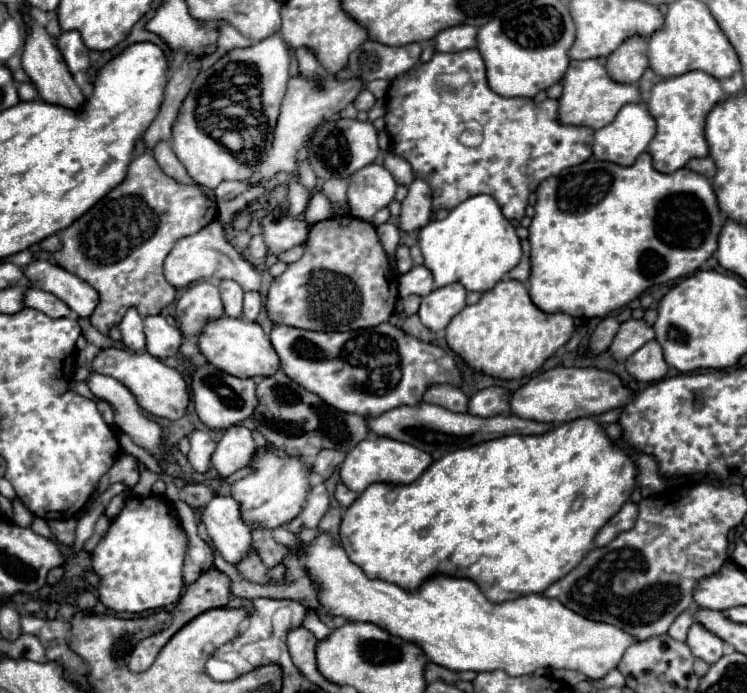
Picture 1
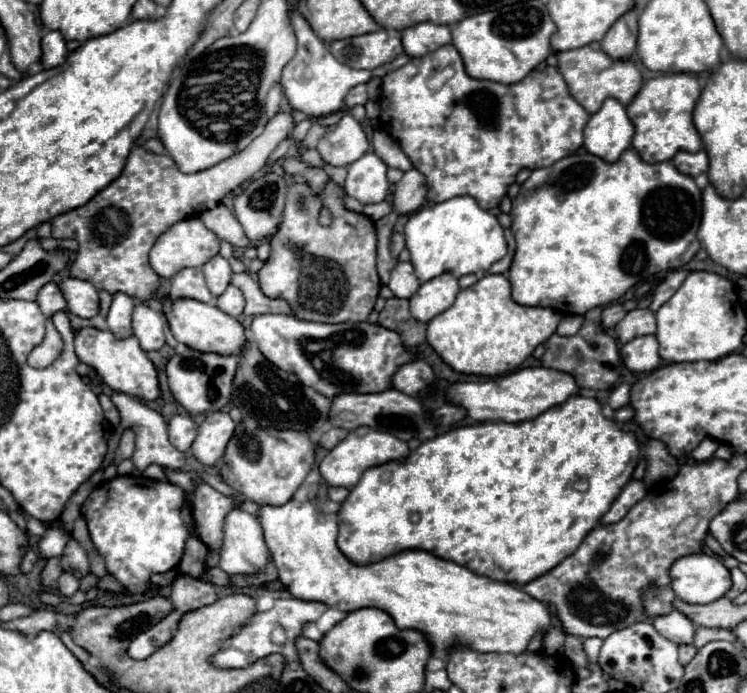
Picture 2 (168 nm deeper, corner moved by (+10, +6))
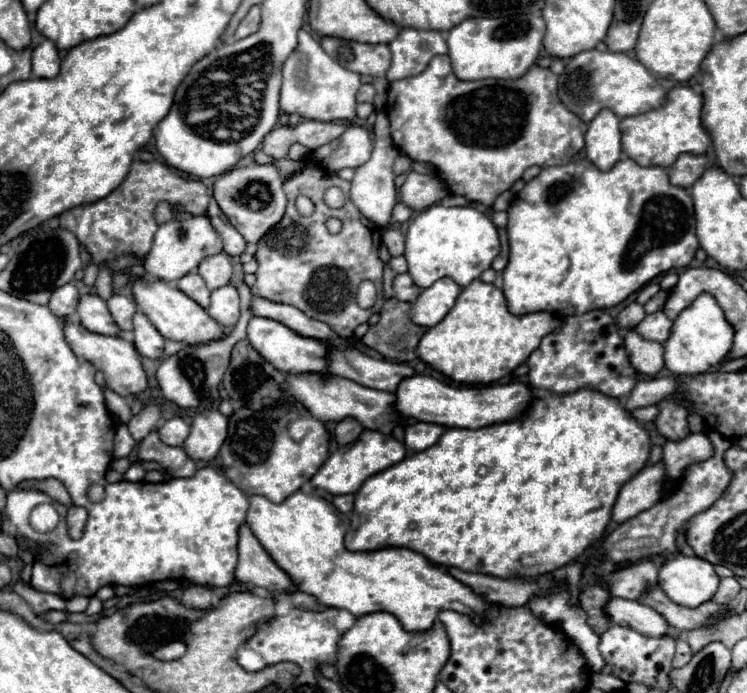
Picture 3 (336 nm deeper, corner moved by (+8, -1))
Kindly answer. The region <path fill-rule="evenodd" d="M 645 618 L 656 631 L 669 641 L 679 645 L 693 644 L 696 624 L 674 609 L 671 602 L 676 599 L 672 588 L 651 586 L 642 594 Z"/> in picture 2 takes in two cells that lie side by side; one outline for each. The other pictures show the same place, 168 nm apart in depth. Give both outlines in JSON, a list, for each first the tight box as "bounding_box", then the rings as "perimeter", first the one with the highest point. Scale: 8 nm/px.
[{"bounding_box":[642,586,676,616],"perimeter":[[[651,586],[642,594],[645,612],[651,616],[667,615],[673,611],[671,602],[676,599],[672,588],[663,586]]]},{"bounding_box":[645,609,696,645],"perimeter":[[[673,609],[667,615],[651,616],[645,614],[645,618],[656,628],[656,631],[669,641],[679,645],[693,644],[696,624],[688,617],[683,616],[677,609]]]}]

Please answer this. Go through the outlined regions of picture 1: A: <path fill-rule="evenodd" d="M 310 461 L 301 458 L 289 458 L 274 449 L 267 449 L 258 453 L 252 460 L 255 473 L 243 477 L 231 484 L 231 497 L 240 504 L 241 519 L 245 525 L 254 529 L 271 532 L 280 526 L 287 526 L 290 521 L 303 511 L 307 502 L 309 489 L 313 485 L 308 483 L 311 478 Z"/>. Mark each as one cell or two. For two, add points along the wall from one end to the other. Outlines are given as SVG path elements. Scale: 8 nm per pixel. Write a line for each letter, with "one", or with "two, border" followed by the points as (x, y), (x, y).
A: one

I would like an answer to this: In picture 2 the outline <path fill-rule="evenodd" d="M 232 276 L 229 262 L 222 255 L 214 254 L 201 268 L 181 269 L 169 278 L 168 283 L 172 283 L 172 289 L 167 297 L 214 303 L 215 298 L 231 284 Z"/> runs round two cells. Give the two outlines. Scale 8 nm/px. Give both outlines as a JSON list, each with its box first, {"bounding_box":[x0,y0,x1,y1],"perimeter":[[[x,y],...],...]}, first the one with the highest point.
[{"bounding_box":[201,254,233,298],"perimeter":[[[214,254],[214,257],[201,266],[203,277],[205,277],[208,290],[214,298],[224,293],[231,284],[233,271],[229,262],[222,255]]]},{"bounding_box":[167,268,215,302],"perimeter":[[[201,268],[181,269],[172,278],[169,278],[168,283],[172,283],[172,289],[170,289],[170,293],[167,293],[169,298],[187,298],[202,302],[215,302],[214,295],[208,290]]]}]

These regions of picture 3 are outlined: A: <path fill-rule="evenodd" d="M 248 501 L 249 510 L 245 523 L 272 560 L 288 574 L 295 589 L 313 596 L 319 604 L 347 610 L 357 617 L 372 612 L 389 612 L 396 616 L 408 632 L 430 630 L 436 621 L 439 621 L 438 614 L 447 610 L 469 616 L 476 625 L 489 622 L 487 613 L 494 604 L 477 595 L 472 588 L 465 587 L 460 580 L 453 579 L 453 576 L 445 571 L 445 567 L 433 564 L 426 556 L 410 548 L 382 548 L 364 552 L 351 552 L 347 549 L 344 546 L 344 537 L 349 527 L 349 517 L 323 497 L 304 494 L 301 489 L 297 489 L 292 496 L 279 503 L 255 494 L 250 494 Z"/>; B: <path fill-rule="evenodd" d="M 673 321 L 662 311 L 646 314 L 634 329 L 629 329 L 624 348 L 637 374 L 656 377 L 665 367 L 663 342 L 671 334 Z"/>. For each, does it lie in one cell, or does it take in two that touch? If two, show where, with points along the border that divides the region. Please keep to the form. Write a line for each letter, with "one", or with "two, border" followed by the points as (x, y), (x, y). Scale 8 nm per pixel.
A: one
B: two, border (632, 329), (645, 339), (662, 343)

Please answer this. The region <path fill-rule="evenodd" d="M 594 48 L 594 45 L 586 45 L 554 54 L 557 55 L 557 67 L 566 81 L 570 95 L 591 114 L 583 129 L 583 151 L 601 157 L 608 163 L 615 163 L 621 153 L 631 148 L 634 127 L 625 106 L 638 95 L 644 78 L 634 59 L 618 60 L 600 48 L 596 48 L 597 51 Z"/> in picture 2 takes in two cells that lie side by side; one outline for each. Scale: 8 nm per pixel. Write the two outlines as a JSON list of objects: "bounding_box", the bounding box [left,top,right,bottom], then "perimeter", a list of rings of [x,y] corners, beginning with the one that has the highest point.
[{"bounding_box":[557,45,644,114],"perimeter":[[[586,45],[577,49],[570,49],[557,55],[557,67],[566,81],[570,95],[576,99],[578,104],[582,105],[585,111],[589,114],[594,114],[598,111],[605,99],[614,98],[621,105],[628,105],[638,95],[644,78],[641,70],[636,66],[634,59],[610,57],[605,51],[596,48],[594,45]]]},{"bounding_box":[583,98,634,163],"perimeter":[[[607,98],[596,113],[591,114],[583,129],[583,151],[603,161],[615,163],[620,154],[631,148],[634,127],[625,105]]]}]

